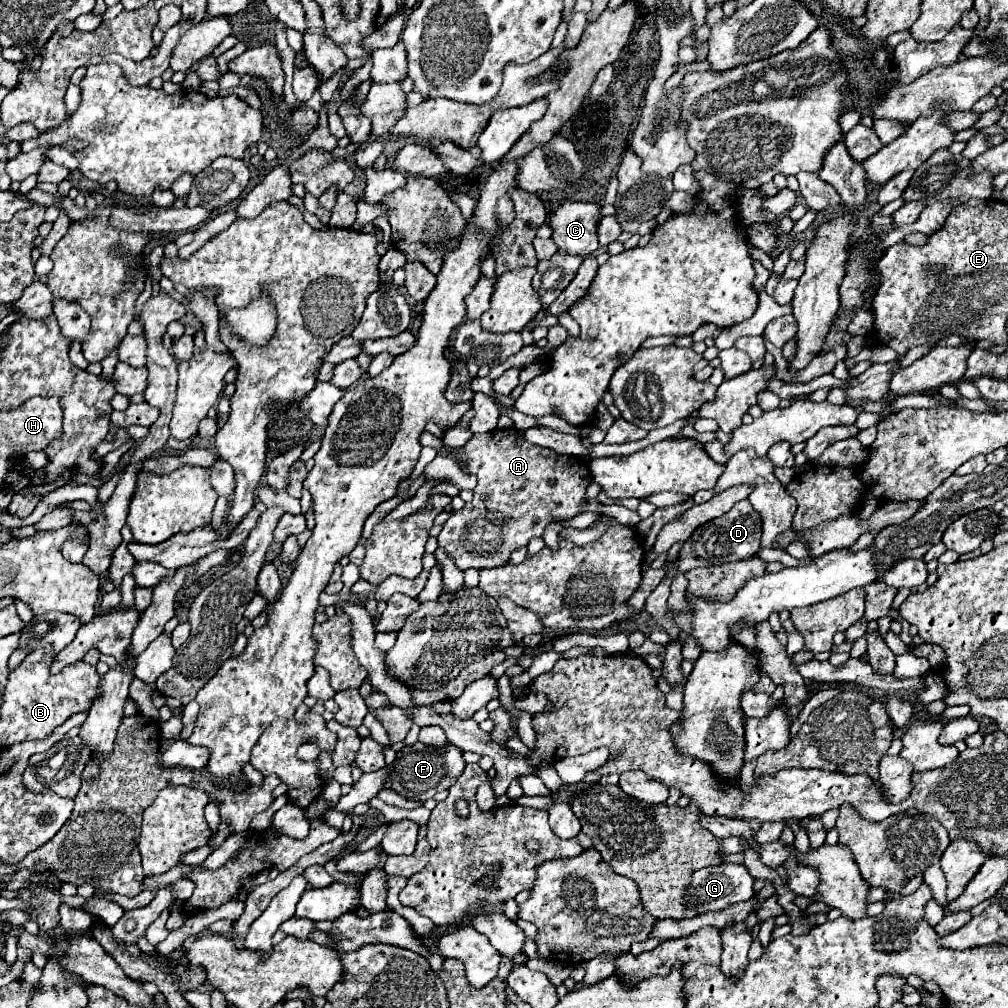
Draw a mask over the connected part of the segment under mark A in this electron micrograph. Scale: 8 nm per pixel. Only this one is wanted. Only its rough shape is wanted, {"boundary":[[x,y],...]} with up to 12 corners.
{"boundary":[[518,429],[438,453],[478,477],[438,545],[458,569],[506,565],[570,521],[580,457]]}

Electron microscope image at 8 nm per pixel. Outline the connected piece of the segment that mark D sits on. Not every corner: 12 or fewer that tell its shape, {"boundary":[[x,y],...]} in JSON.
{"boundary":[[744,499],[700,525],[680,573],[756,555],[762,521]]}

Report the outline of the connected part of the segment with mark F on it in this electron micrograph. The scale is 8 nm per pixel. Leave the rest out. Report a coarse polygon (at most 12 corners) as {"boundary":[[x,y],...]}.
{"boundary":[[418,741],[396,753],[388,785],[424,803],[464,771],[458,747]]}

